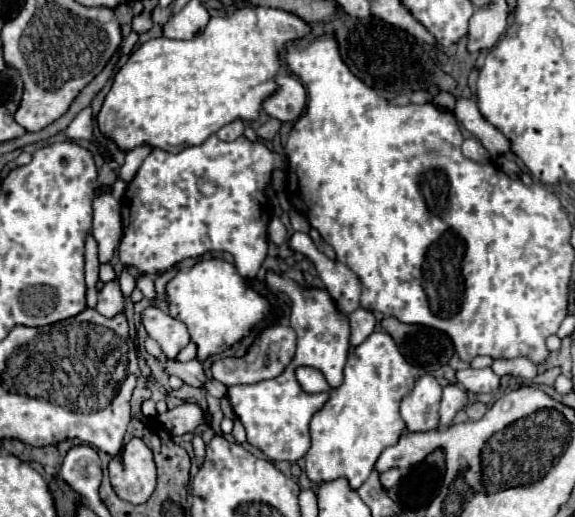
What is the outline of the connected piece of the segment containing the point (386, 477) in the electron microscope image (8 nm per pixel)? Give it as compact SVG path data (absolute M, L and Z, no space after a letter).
M392 469L392 471L386 471L386 473L380 475L380 483L382 483L384 489L390 489L390 487L394 487L400 481L400 477L402 477L400 469Z

